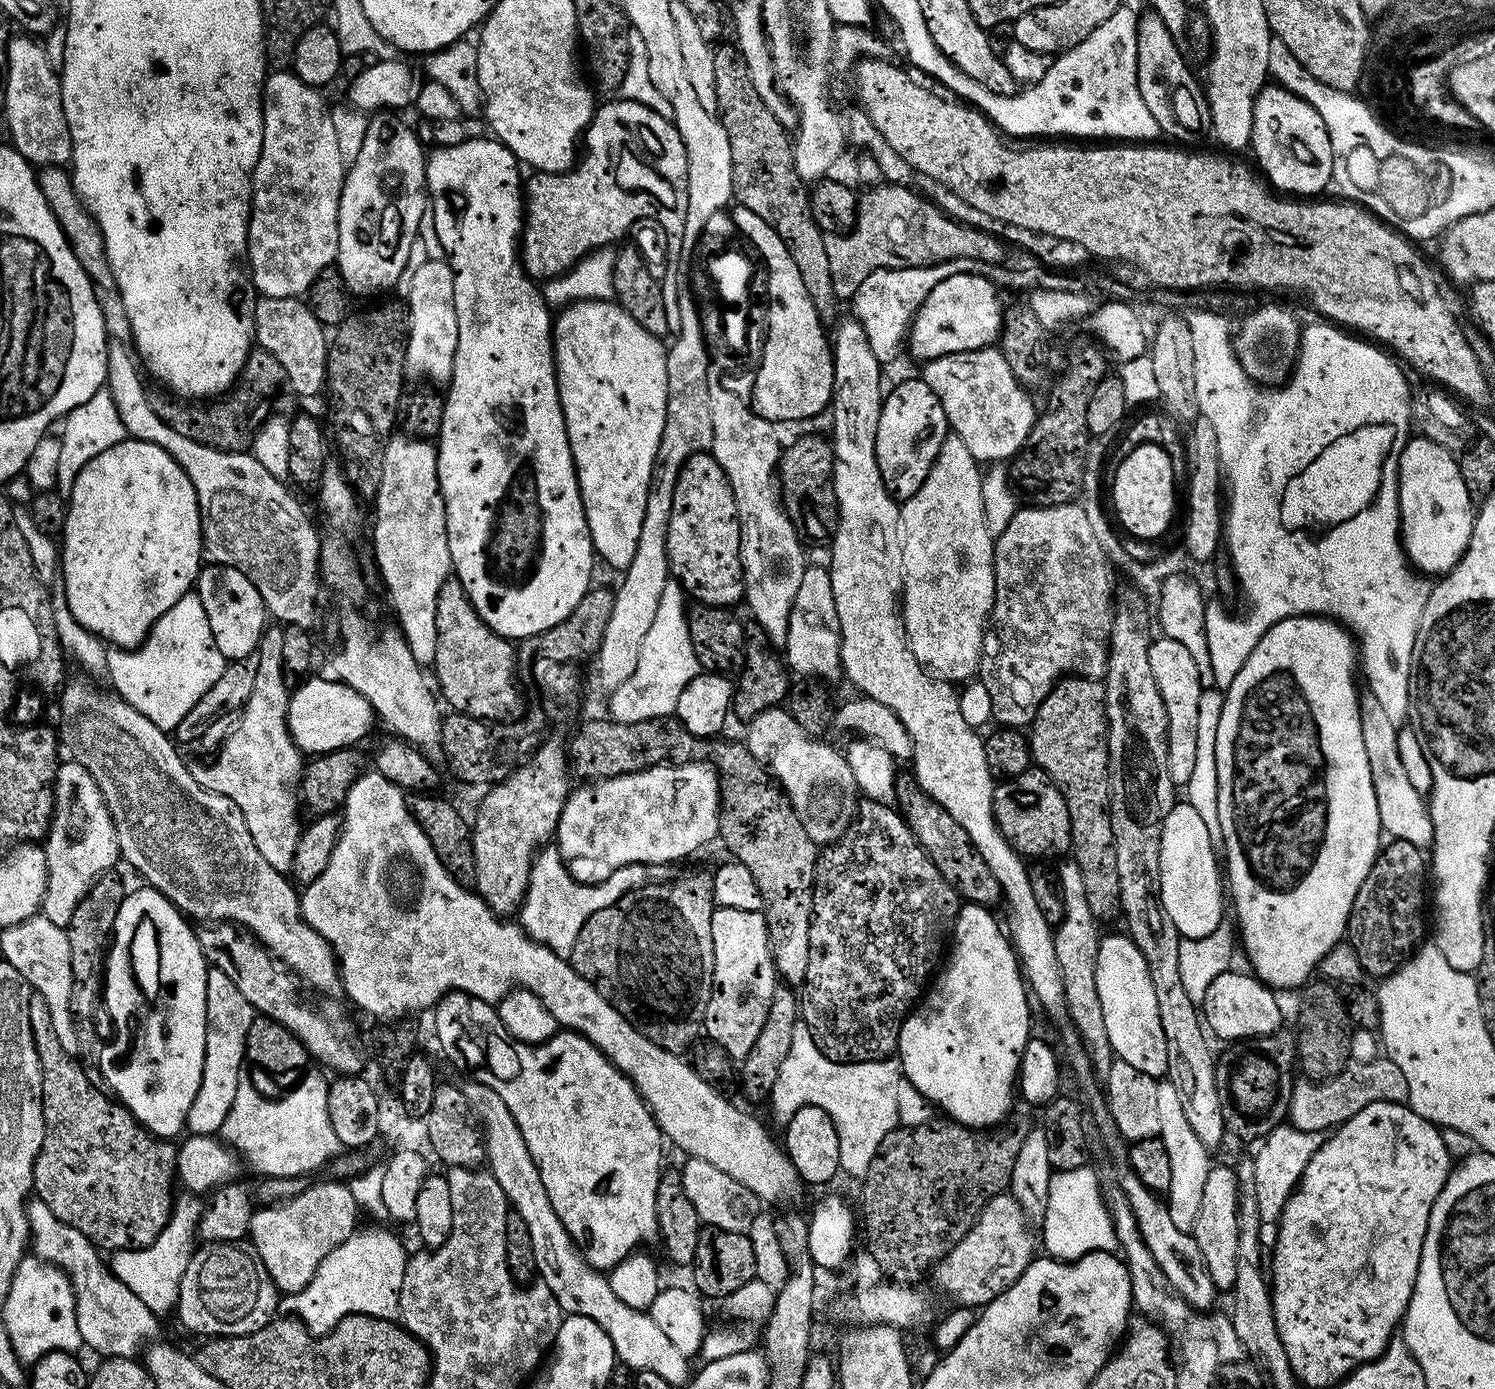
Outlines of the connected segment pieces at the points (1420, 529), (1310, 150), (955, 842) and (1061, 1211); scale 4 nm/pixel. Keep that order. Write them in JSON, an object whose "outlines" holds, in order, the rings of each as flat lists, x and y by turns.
{"outlines":[[[1417,435,1409,439,1405,448,1398,454,1398,487,1402,547,1409,561,1424,574,1451,572,1462,558,1462,554,1468,549,1474,519,1474,501,1466,490,1466,482,1462,482,1457,457,1448,449,1438,446,1438,442,1428,440,1425,436]],[[1265,86,1256,95,1250,152,1256,155,1260,163,1259,171,1263,179,1277,193,1312,198,1315,192,1333,183,1334,154,1326,122,1322,122,1318,110,1314,110,1310,102,1298,98,1285,88]],[[901,773,897,777,896,796,897,803,916,840,927,851,928,857,938,867,939,873,950,882,957,895,969,903,981,904,984,907,994,906,996,902,998,904,1003,897,998,880,986,865,986,860,977,854,976,847,970,842,966,830,954,822,949,812,919,789,911,773]],[[1085,1166,1083,1168,1066,1168,1063,1170,1056,1170,1052,1173,1052,1181,1050,1182,1050,1190,1048,1191,1048,1209,1046,1210,1046,1214,1044,1215,1042,1221,1042,1227,1044,1227,1044,1248,1049,1257,1053,1260,1063,1260,1065,1262,1071,1262,1077,1260,1078,1258,1082,1258,1086,1254,1090,1254,1091,1252,1111,1252,1115,1253,1117,1251,1118,1245,1116,1242,1116,1231,1114,1230,1114,1226,1112,1225,1112,1214,1108,1210,1108,1206,1106,1203,1105,1193,1102,1191,1102,1184,1100,1188,1100,1180,1095,1176,1094,1173,1091,1172,1091,1167]]]}

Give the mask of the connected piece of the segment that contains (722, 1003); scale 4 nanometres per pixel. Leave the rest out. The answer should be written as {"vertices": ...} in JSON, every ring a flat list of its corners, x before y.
{"vertices":[[713,907,712,921,710,922,710,934,714,942,714,970,712,971,712,993,708,999,708,1005,704,1011,703,1031,706,1033,707,1039,718,1042,718,1046,722,1046,732,1056,733,1060,743,1061,746,1054,750,1054,750,1046,754,1046,754,1042,758,1039,758,1034,762,1034,762,1022,766,1022,766,1014,770,1014,770,1002,774,998,774,990,778,986,778,973,776,964,772,959,771,946,768,944,767,922,763,911,751,912,750,910,730,910,729,908]]}

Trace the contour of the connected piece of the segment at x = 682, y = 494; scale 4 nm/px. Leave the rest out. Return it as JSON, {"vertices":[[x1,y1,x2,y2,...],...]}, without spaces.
{"vertices":[[711,451,696,452,684,463,674,486,674,506,670,506,670,526,666,534,668,571,689,597,711,608,731,609,744,595,744,572,740,569,740,523,734,506,734,490,712,457]]}

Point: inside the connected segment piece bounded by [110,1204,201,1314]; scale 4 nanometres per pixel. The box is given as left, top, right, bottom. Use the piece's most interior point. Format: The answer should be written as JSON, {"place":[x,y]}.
{"place":[155,1274]}

